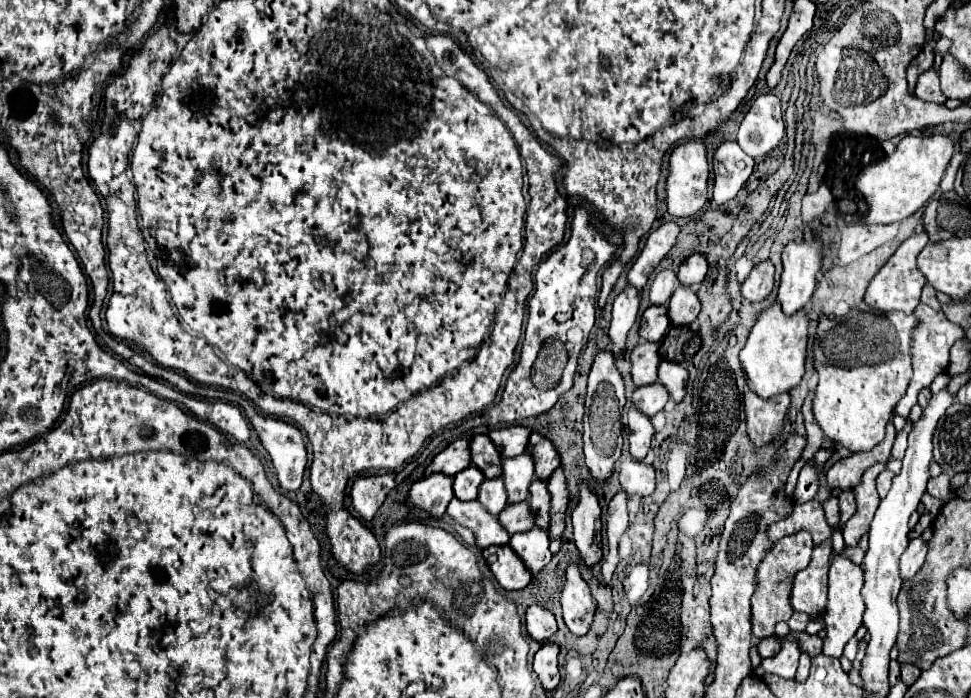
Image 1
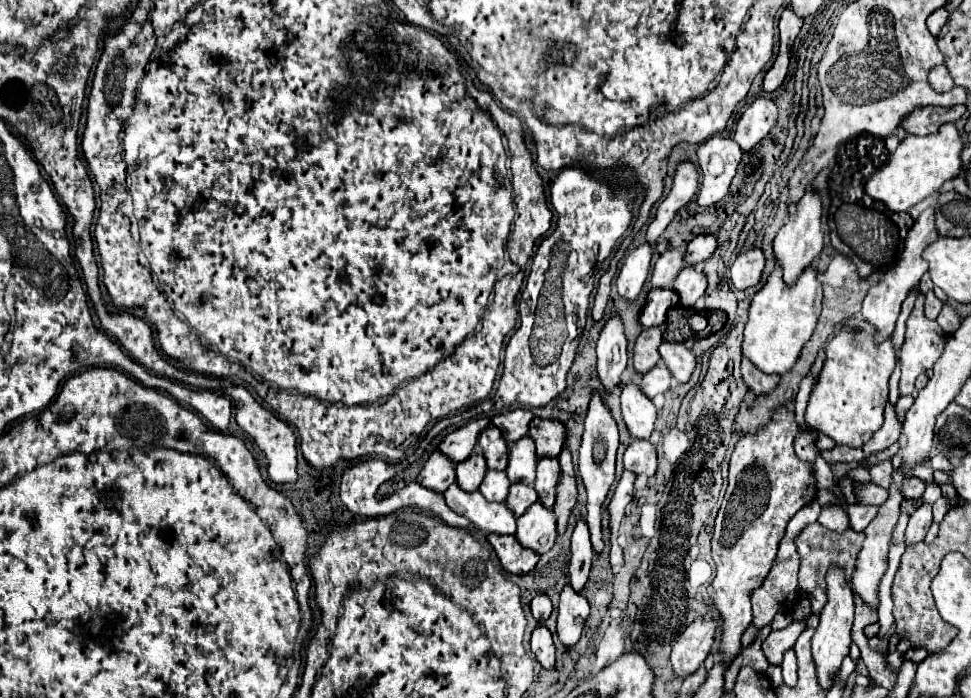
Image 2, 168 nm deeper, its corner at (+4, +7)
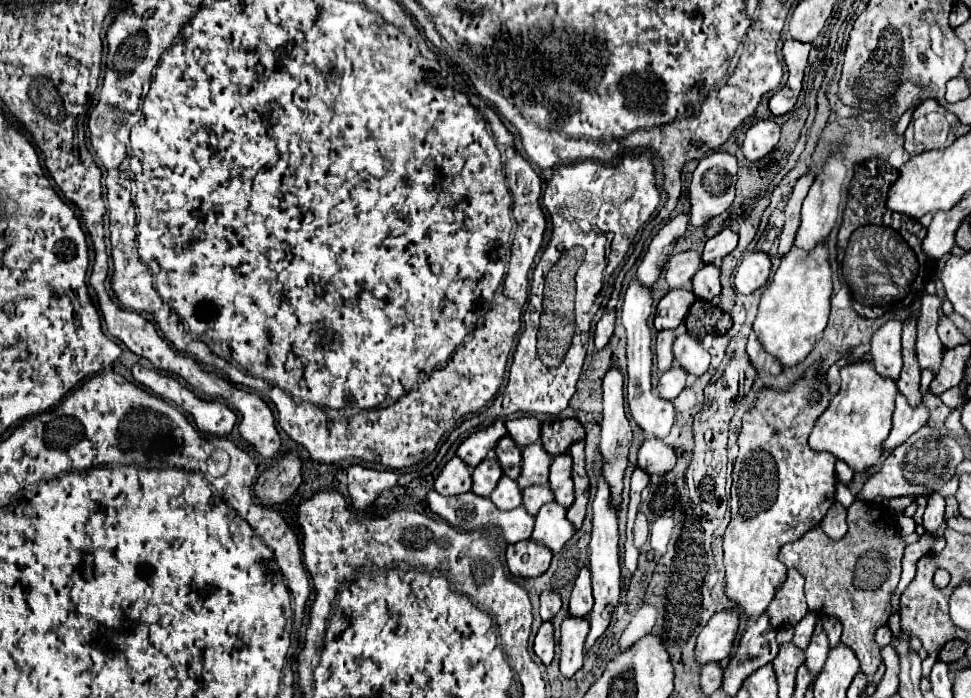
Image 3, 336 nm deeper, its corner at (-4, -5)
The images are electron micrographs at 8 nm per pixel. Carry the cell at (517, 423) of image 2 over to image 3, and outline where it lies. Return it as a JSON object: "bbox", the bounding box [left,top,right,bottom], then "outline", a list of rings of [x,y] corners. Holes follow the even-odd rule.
{"bbox":[506,416,540,448],"outline":[[[522,416],[522,418],[508,420],[506,428],[508,428],[508,434],[512,436],[512,440],[520,448],[526,448],[540,440],[540,422],[534,416]]]}

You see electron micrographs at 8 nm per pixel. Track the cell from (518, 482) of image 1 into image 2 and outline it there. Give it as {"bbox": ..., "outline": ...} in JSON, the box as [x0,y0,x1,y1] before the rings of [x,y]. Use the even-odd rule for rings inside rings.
{"bbox":[506,436,536,484],"outline":[[[524,436],[522,440],[510,444],[508,448],[508,468],[506,474],[510,482],[524,482],[524,484],[534,484],[536,478],[536,450],[534,442],[530,436]]]}

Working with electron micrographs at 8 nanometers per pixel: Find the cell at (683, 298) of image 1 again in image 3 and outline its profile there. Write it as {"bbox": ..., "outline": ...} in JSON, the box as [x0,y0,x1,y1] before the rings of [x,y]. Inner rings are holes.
{"bbox":[692,262,720,300],"outline":[[[710,262],[710,264],[704,264],[694,280],[692,280],[692,292],[702,298],[702,300],[712,300],[720,294],[720,264],[718,262]]]}

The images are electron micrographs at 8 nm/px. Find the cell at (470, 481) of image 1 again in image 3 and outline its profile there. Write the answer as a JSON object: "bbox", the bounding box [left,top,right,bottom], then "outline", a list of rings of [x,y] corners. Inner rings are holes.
{"bbox":[472,458,502,496],"outline":[[[486,458],[482,460],[474,472],[472,472],[472,490],[478,496],[490,496],[490,492],[494,490],[494,486],[498,484],[498,480],[502,478],[502,468],[500,462],[496,458]]]}

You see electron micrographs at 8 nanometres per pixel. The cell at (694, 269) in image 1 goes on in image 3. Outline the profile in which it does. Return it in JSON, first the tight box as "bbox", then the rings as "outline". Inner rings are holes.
{"bbox":[702,228,738,264],"outline":[[[724,228],[722,232],[718,232],[716,236],[712,236],[706,246],[704,246],[704,254],[702,254],[702,260],[706,264],[710,262],[716,262],[720,258],[724,258],[726,254],[730,254],[738,244],[738,234],[732,232],[730,228]]]}

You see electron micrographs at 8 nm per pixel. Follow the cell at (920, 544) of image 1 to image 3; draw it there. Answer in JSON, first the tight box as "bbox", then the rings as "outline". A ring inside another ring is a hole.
{"bbox":[924,492,944,532],"outline":[[[932,492],[926,496],[926,512],[924,512],[924,528],[926,532],[934,532],[944,522],[944,498],[940,492]]]}

